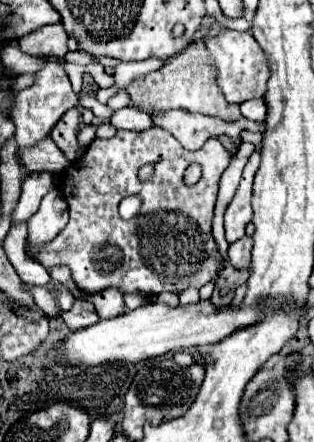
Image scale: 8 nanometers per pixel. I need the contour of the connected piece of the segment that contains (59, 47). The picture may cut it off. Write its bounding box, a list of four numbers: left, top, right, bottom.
[19,23,67,55]

